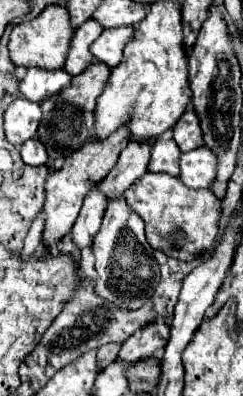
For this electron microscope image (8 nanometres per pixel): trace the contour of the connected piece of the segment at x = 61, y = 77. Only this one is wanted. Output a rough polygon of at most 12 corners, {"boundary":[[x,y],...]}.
{"boundary":[[29,68],[19,92],[41,102],[71,84],[65,70]]}

